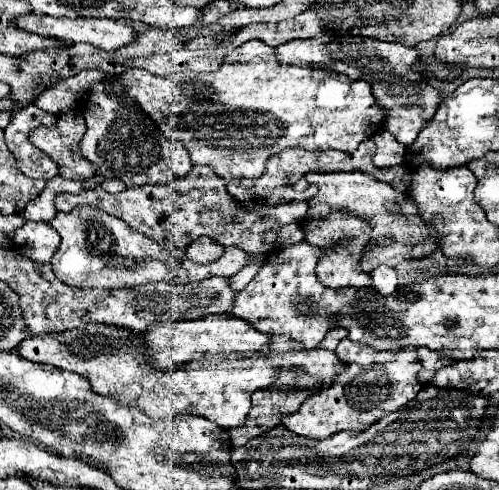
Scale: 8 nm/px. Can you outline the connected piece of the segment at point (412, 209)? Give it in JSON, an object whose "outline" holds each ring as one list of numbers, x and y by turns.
{"outline":[[311,172,305,176,309,184,315,184,319,188,317,196,309,200,309,212,307,218,321,218,337,208,347,208,353,214,365,216,373,224,371,242,363,252,363,270,369,272,371,268,379,264,397,266,407,260,423,258,425,254,433,254,441,248,441,240,437,234,435,224,429,220,423,220,419,214,419,206,415,206,415,200,409,194,397,192,393,186,387,186,385,182,375,180,367,172]]}

